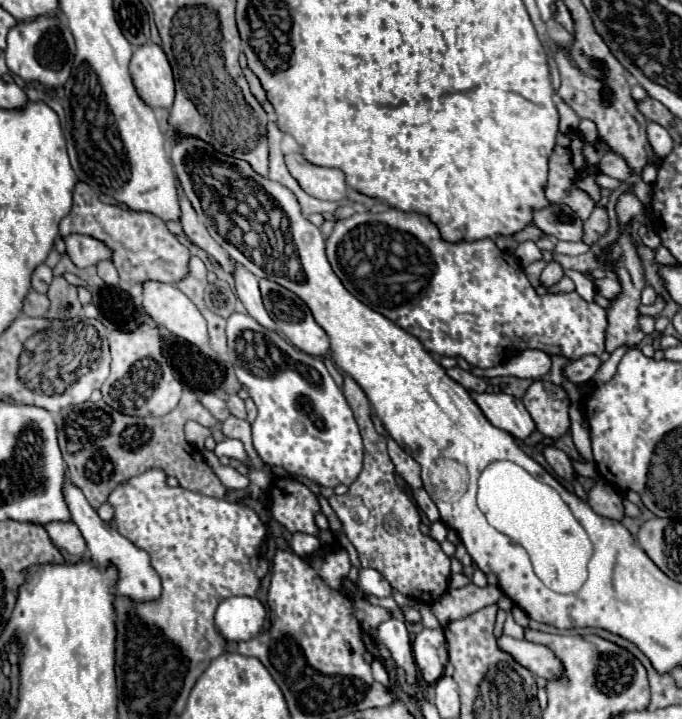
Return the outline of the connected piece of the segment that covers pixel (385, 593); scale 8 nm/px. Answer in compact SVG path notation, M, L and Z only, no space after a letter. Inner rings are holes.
M359 569L359 577L357 577L355 585L367 597L371 597L371 595L375 595L375 597L389 597L391 595L391 585L375 569Z

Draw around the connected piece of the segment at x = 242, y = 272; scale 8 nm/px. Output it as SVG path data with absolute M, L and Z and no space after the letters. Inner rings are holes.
M235 265L235 285L237 285L237 295L243 301L247 313L263 327L267 329L277 329L275 321L269 317L269 313L263 307L261 301L261 293L259 293L259 285L257 285L257 277L251 275L247 269L243 269L241 265Z

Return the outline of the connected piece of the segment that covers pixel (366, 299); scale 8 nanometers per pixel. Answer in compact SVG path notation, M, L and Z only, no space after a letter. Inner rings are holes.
M387 209L383 213L355 213L347 219L339 219L335 223L335 229L331 233L331 237L327 239L327 257L329 263L333 267L333 271L337 273L337 277L343 281L345 289L349 293L353 293L361 303L365 303L367 307L371 307L373 311L379 311L381 315L385 315L387 319L391 319L395 325L399 325L401 329L405 329L407 333L415 335L421 345L433 353L433 355L441 355L441 357L463 357L469 365L479 367L479 369L489 369L501 363L501 355L507 355L511 351L521 351L521 349L539 349L545 351L547 355L563 355L565 359L581 359L583 355L601 355L605 351L605 331L607 331L607 313L603 307L599 305L589 305L585 303L585 299L581 299L575 291L573 293L545 293L545 297L537 295L537 291L533 289L533 285L529 283L521 263L517 261L517 257L513 257L511 253L501 251L491 239L483 239L483 241L475 241L475 243L447 243L439 237L437 227L423 215L417 213L401 213L397 209Z

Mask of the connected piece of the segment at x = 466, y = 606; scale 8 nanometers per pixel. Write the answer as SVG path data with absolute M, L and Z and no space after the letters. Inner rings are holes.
M469 583L467 587L461 589L449 589L439 601L433 603L433 615L439 619L441 627L455 619L463 619L471 615L473 611L497 603L499 597L503 595L499 585L489 585L489 587L475 587Z

